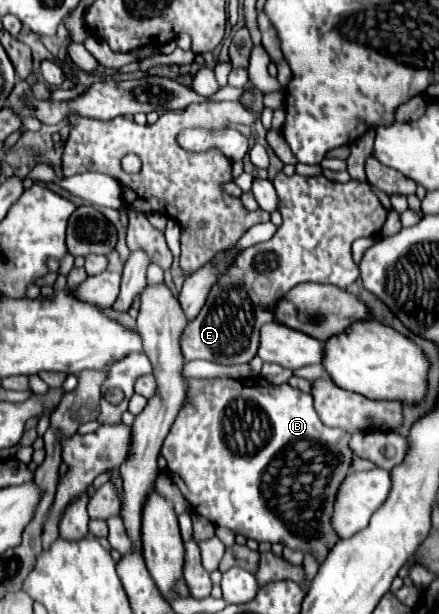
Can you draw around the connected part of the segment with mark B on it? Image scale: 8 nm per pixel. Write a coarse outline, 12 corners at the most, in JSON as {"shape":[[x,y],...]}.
{"shape":[[187,379],[159,451],[199,515],[313,549],[351,435],[309,393]]}

